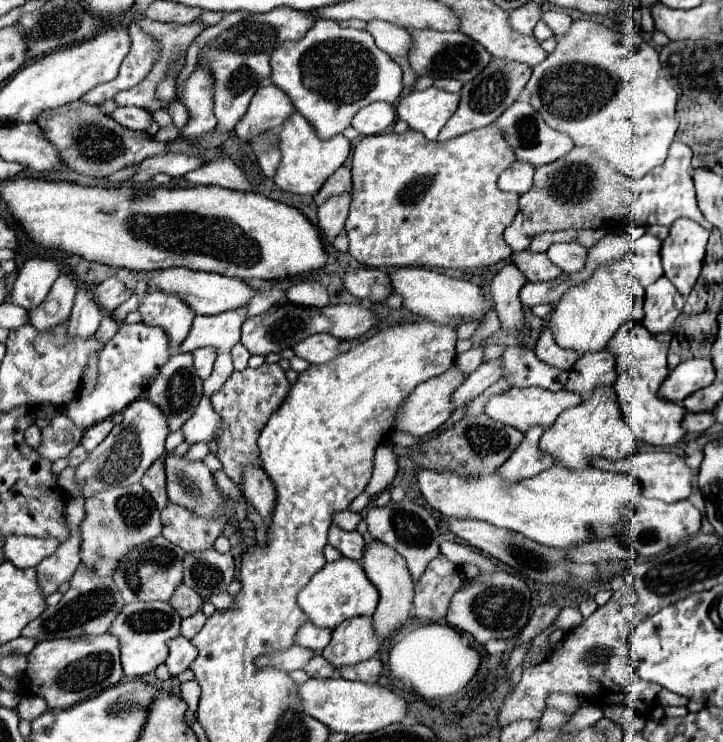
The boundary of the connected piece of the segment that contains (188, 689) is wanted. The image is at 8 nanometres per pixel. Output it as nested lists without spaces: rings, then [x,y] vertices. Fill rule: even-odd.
[[[186,681],[182,683],[182,699],[188,703],[188,723],[192,721],[194,713],[196,713],[196,707],[198,707],[198,699],[200,699],[200,685],[196,681]]]

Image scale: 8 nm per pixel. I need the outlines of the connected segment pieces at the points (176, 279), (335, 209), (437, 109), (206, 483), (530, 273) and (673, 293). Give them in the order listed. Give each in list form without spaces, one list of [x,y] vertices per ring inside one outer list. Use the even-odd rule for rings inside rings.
[[[182,267],[144,273],[144,281],[154,289],[162,289],[166,293],[176,293],[198,315],[218,315],[224,311],[246,307],[250,303],[250,299],[256,295],[256,289],[252,289],[242,279],[226,277],[226,275],[218,275],[218,273],[206,273],[206,271],[192,271],[192,269],[182,269]]]
[[[352,191],[342,193],[342,195],[332,195],[326,199],[326,203],[320,205],[318,225],[324,231],[328,241],[332,241],[340,233],[340,229],[344,227],[350,203],[352,203]]]
[[[438,87],[424,91],[410,91],[398,103],[398,117],[404,119],[412,129],[424,133],[426,139],[436,141],[440,129],[454,115],[460,95],[448,93]]]
[[[166,453],[166,475],[170,501],[186,505],[202,517],[216,517],[224,509],[212,471],[202,461],[188,461],[186,457]]]
[[[518,251],[512,255],[512,263],[526,275],[528,281],[550,281],[558,277],[562,271],[546,257],[546,253],[530,253]]]
[[[660,277],[646,289],[642,325],[654,335],[666,333],[672,329],[676,317],[682,313],[682,307],[684,297],[666,277]]]

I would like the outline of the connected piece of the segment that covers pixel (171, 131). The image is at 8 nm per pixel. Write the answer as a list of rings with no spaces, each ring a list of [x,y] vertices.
[[[171,124],[168,127],[160,128],[159,131],[154,136],[154,138],[157,141],[166,143],[168,141],[173,141],[178,136],[179,136],[178,129],[176,128],[176,126],[174,124]]]

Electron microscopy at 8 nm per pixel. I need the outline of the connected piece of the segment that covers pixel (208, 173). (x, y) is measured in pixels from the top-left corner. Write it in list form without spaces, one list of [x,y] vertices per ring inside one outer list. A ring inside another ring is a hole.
[[[220,157],[218,161],[202,165],[194,171],[186,173],[184,177],[194,185],[218,185],[218,187],[236,189],[236,191],[254,189],[254,185],[246,179],[244,171],[230,157]]]

